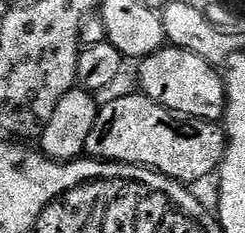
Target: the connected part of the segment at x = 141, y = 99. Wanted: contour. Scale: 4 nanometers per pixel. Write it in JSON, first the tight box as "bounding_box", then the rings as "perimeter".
{"bounding_box":[85,93,226,185],"perimeter":[[[134,93],[127,97],[119,97],[119,101],[111,101],[111,105],[98,110],[95,125],[91,128],[91,137],[87,137],[85,155],[95,159],[105,159],[108,163],[149,167],[175,181],[194,185],[193,183],[207,178],[212,171],[214,174],[220,168],[222,161],[225,160],[226,142],[225,129],[220,122],[184,118],[151,101],[146,95]]]}

